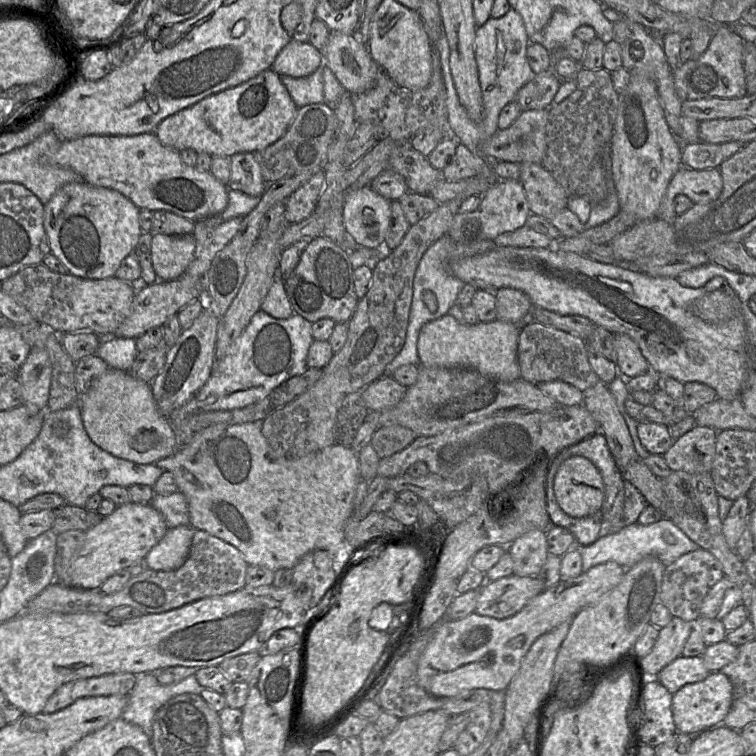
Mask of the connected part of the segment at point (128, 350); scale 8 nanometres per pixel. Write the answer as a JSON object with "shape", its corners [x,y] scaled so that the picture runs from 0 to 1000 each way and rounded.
{"shape":[[[135,447],[126,470],[136,475],[147,487],[171,491],[184,467],[180,447]]]}

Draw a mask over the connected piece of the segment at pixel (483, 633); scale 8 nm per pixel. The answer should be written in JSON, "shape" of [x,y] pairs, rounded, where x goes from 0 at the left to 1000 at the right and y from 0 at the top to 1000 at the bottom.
{"shape":[[[811,742],[791,746],[757,766],[741,766],[726,779],[704,791],[687,810],[668,819],[655,819],[624,811],[607,820],[586,820],[573,831],[573,841],[557,868],[552,896],[553,905],[578,922],[602,921],[623,911],[668,914],[688,884],[689,874],[706,848],[743,823],[755,820],[771,804],[790,796],[819,772],[828,751]]]}

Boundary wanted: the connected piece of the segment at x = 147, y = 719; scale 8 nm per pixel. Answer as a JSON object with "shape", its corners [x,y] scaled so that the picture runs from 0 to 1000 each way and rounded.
{"shape":[[[194,889],[181,890],[179,896],[179,906],[169,918],[169,931],[160,948],[184,960],[198,978],[204,946],[221,927],[243,917],[265,918],[272,913],[258,893],[228,905],[213,905]]]}

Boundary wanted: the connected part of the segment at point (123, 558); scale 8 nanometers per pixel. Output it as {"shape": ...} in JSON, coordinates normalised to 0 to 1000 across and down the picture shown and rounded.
{"shape":[[[198,665],[157,668],[112,704],[112,716],[93,746],[93,775],[108,779],[130,779],[140,766],[192,738],[196,730],[216,712],[222,697],[213,681]]]}

